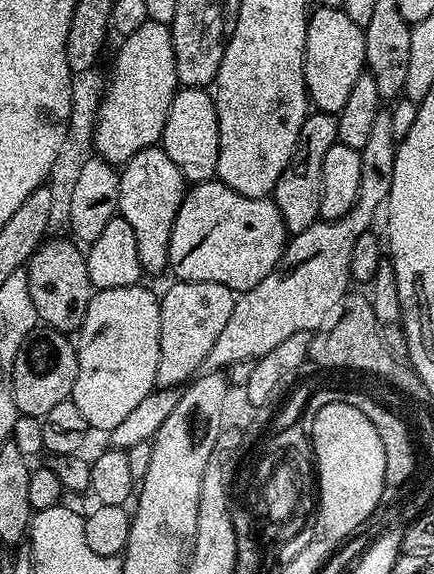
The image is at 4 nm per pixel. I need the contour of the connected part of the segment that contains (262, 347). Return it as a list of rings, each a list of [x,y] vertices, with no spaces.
[[[379,108],[376,120],[372,122],[372,132],[368,135],[368,143],[360,150],[360,191],[356,195],[356,203],[352,203],[352,211],[348,215],[337,217],[335,221],[318,220],[308,231],[293,234],[286,242],[280,263],[256,287],[241,294],[232,307],[232,315],[224,331],[220,331],[216,343],[212,343],[212,351],[208,351],[205,368],[210,371],[226,371],[230,365],[240,360],[255,360],[268,355],[272,347],[276,347],[288,335],[296,335],[296,331],[313,331],[324,323],[324,315],[340,303],[340,299],[351,288],[350,264],[352,249],[360,235],[371,232],[375,228],[374,220],[379,220],[387,199],[392,191],[392,171],[396,171],[396,151],[398,141],[392,131],[392,115],[389,108]]]

